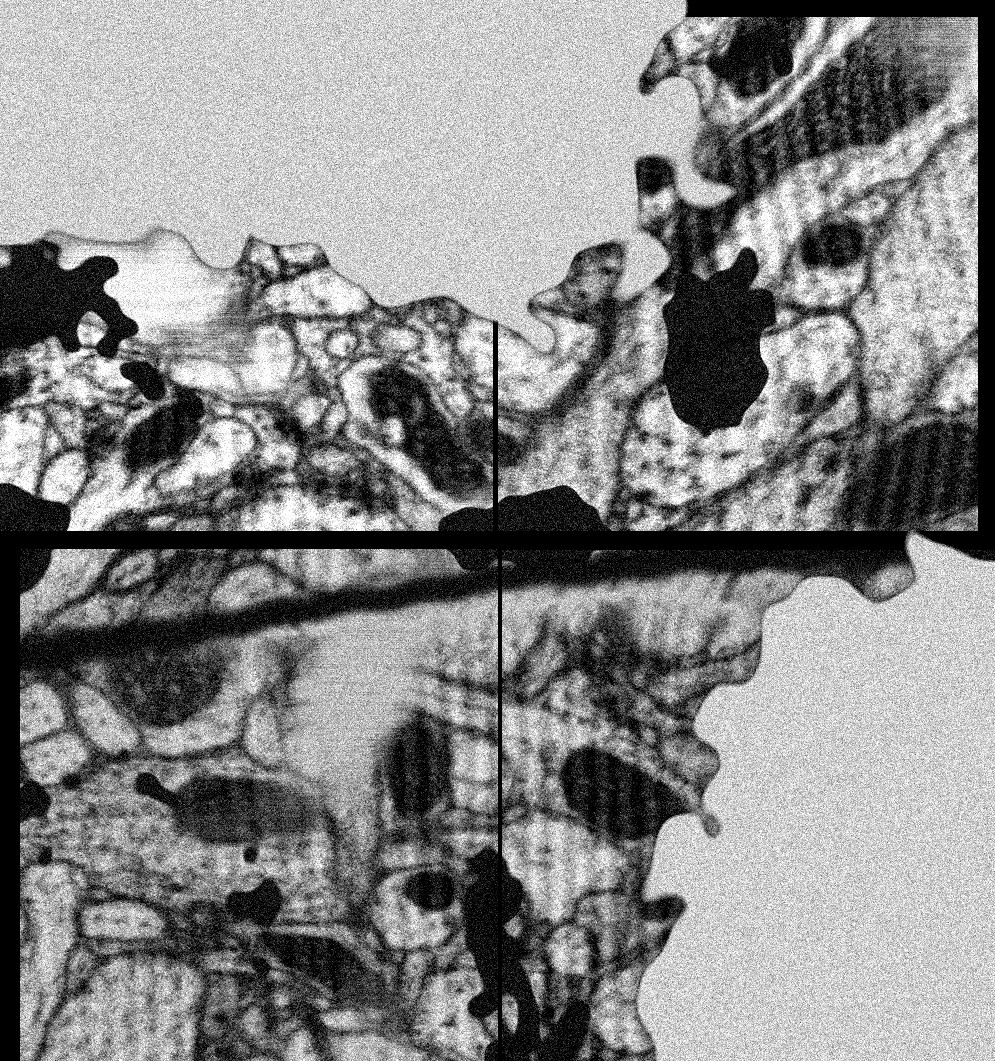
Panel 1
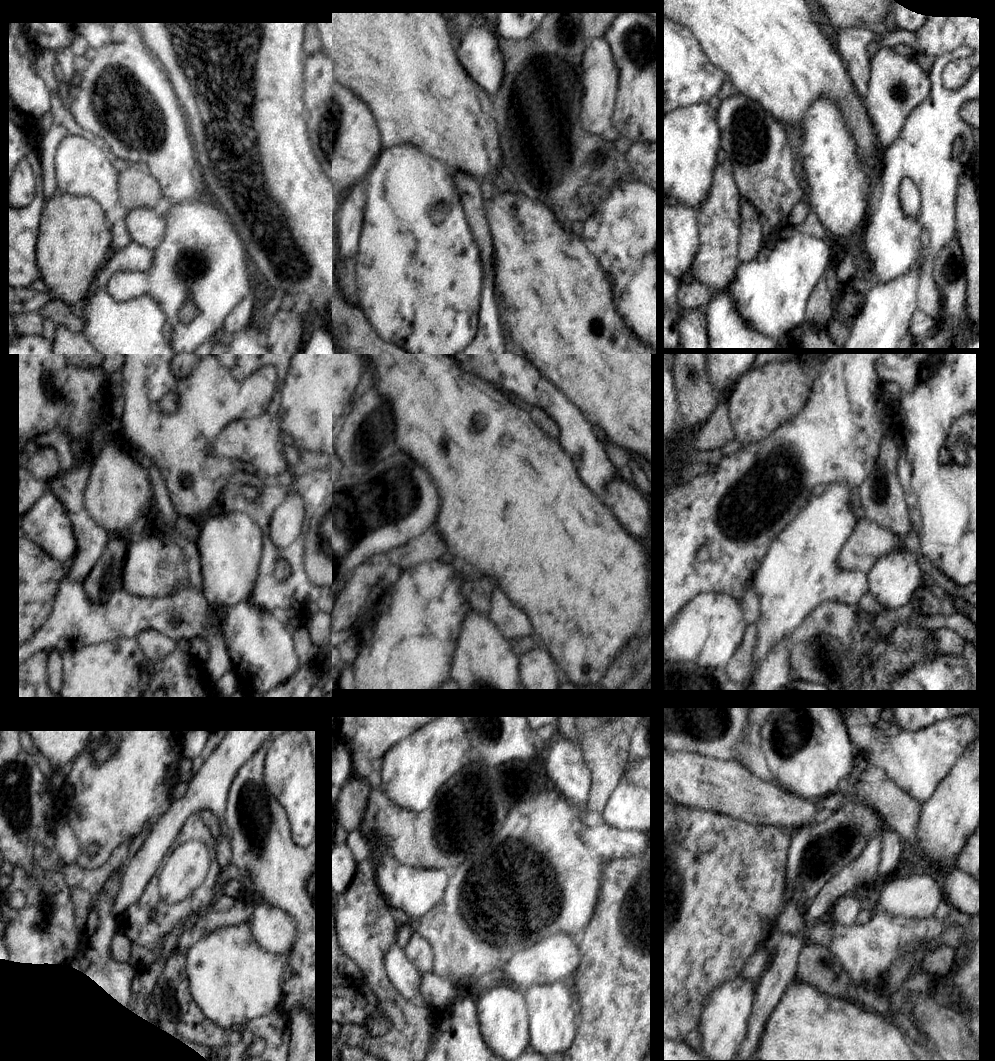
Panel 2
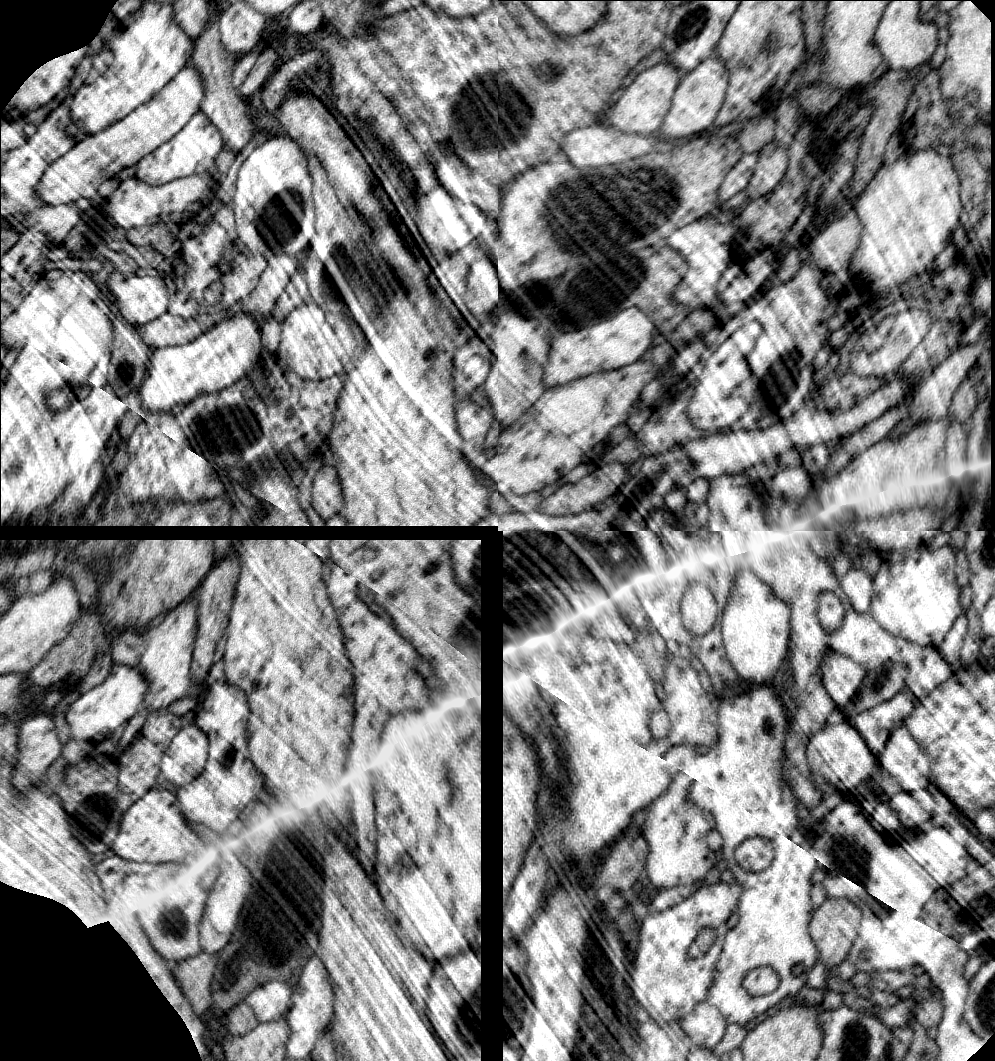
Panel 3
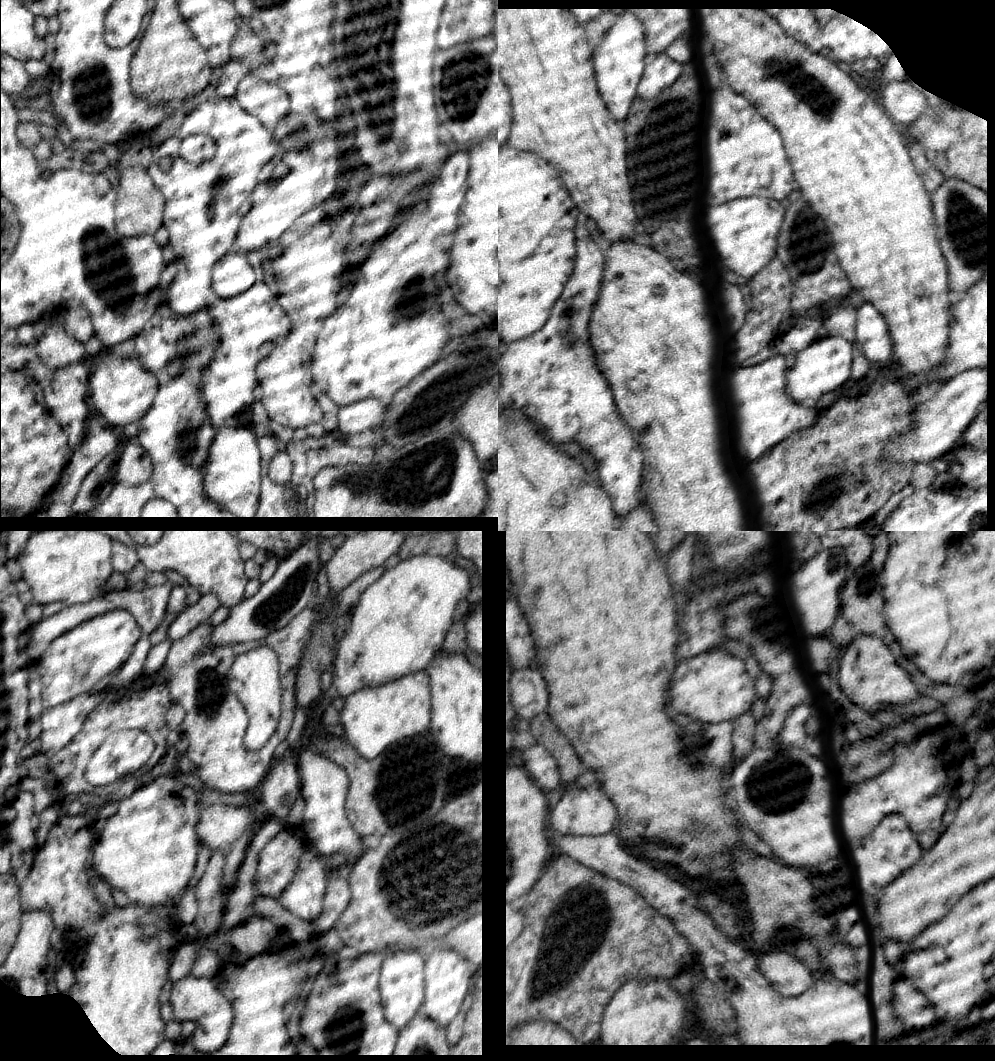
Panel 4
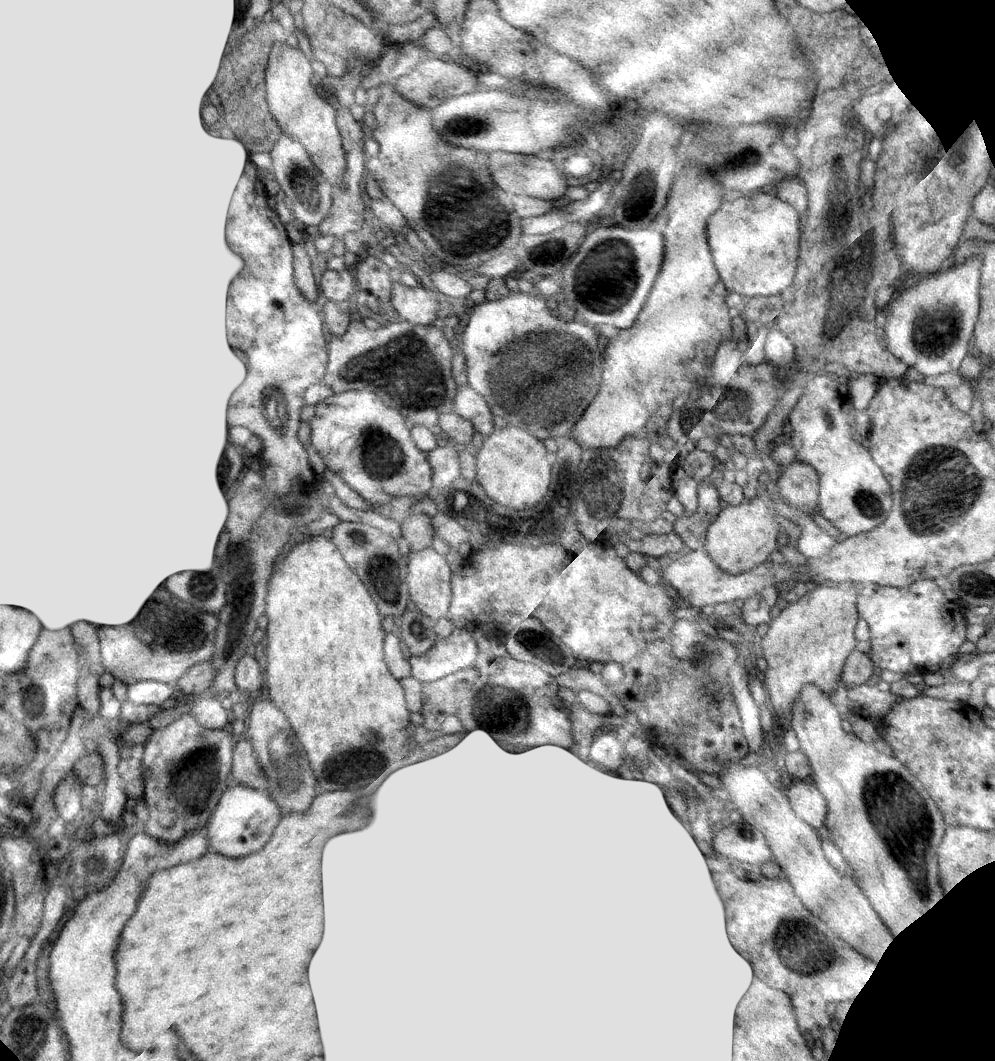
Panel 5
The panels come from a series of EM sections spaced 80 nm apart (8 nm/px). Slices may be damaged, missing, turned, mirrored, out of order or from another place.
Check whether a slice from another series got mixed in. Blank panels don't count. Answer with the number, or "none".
5

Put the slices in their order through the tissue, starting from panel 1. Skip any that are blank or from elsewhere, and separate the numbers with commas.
1, 2, 3, 4

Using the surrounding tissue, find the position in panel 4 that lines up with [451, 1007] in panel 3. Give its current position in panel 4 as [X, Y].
[492, 85]

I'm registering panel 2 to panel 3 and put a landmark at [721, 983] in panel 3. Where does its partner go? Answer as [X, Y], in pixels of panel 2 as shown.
[156, 269]

